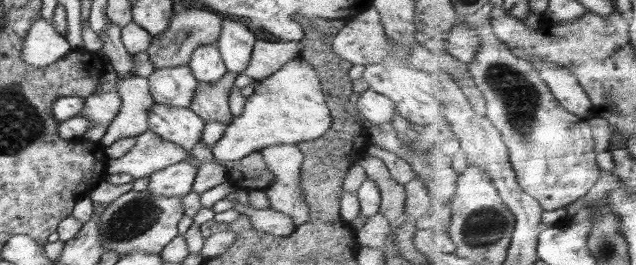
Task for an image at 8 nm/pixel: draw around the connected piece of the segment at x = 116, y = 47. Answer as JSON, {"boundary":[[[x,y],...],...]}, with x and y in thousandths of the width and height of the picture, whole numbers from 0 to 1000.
{"boundary":[[[173,83],[167,91],[167,113],[157,128],[157,147],[162,162],[162,185],[165,211],[173,219],[176,234],[178,268],[195,294],[195,287],[211,283],[211,238],[208,238],[208,204],[195,181],[190,155],[190,109],[189,98]]]}

